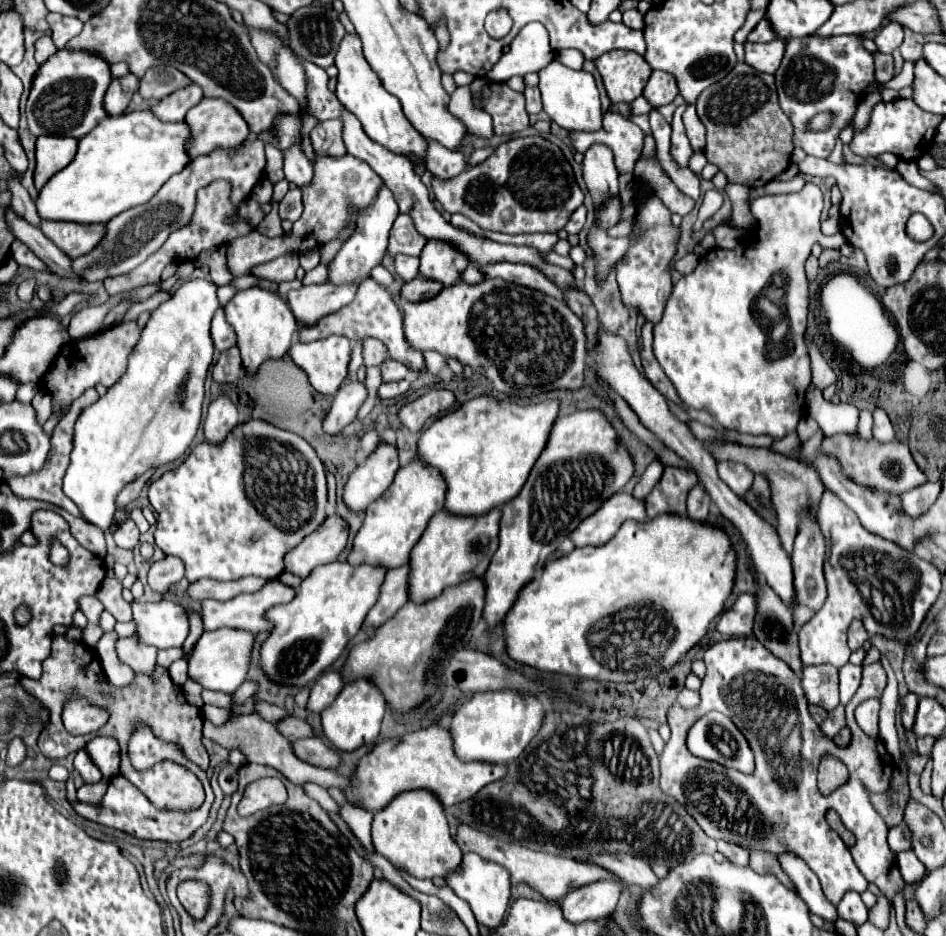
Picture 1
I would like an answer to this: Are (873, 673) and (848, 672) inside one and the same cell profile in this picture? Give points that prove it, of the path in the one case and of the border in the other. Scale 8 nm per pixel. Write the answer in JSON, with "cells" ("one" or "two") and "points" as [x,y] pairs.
{"cells":"two","points":[[845,707],[848,705],[852,697],[855,695],[856,690],[860,687],[862,679],[862,666]]}

